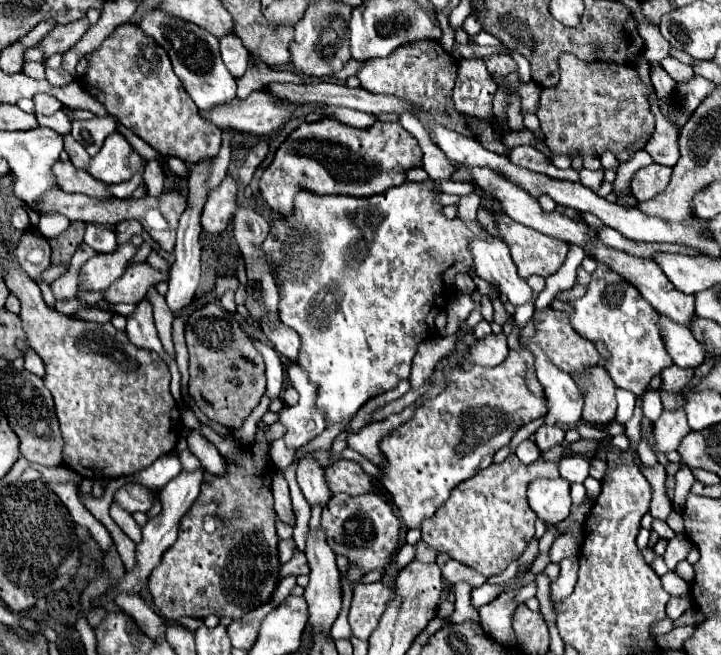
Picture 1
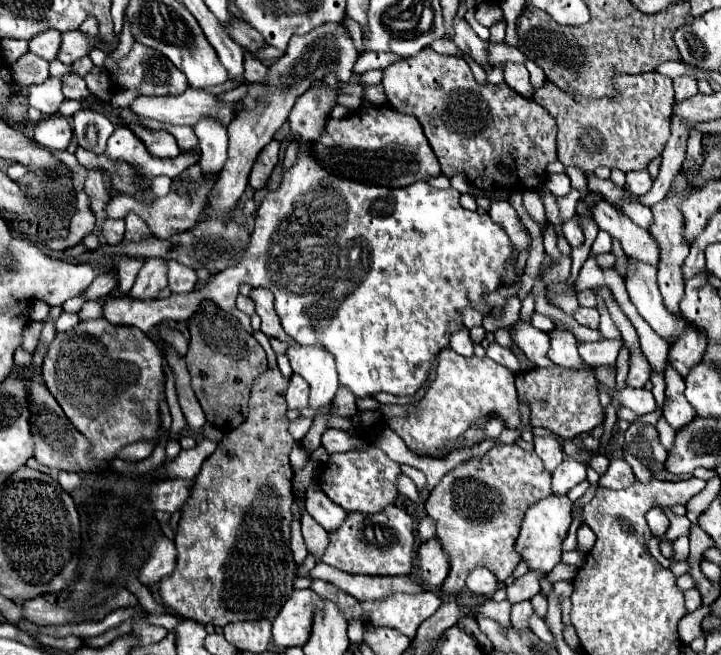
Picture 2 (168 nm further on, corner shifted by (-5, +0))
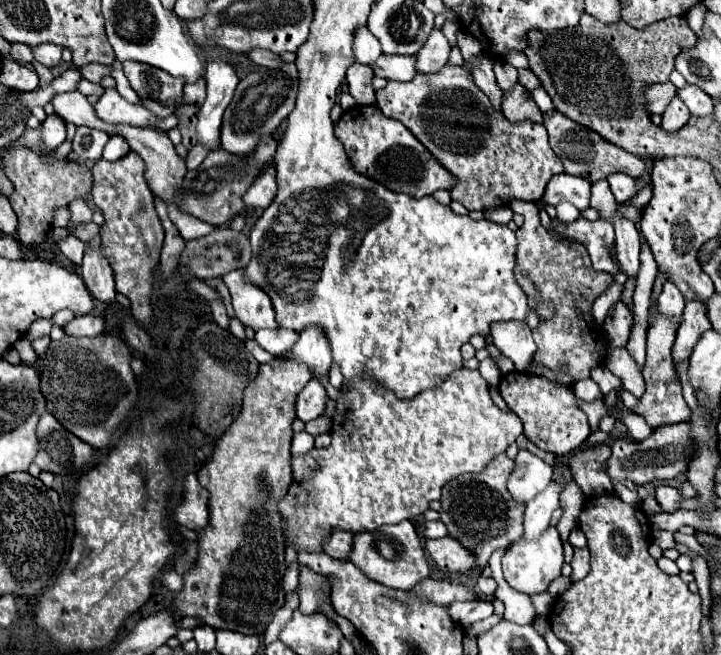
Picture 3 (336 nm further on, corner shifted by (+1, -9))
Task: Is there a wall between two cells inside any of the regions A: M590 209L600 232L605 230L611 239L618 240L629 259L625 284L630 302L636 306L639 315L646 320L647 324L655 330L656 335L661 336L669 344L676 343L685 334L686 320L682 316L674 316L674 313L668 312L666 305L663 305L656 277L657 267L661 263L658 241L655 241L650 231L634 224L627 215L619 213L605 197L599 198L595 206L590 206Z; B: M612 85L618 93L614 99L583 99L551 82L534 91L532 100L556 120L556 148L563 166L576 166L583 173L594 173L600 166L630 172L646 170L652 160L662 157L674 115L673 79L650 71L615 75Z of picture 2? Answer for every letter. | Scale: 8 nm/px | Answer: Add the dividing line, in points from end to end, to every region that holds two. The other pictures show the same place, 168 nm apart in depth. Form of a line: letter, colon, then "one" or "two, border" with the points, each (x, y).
A: two, border (629, 259), (633, 257), (656, 267)
B: one

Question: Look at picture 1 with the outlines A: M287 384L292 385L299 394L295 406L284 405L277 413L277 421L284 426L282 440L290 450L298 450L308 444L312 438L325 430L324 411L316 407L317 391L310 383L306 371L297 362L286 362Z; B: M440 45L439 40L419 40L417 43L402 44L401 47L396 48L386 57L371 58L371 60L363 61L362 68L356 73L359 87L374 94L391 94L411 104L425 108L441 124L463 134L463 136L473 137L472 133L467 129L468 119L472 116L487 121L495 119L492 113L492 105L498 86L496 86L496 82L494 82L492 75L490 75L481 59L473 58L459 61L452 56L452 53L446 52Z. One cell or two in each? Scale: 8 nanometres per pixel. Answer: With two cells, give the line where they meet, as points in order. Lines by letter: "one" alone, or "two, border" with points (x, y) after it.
A: one
B: two, border (459, 61), (451, 100), (453, 106), (458, 111), (469, 117)

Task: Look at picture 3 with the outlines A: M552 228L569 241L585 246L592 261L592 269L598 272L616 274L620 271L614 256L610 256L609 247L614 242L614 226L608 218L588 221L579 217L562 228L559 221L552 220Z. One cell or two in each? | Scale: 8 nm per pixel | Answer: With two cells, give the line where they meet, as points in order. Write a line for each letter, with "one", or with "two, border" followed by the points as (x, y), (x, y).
A: one

